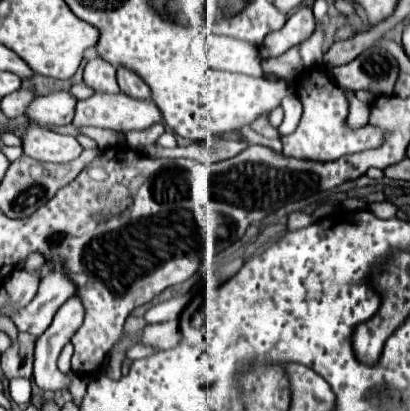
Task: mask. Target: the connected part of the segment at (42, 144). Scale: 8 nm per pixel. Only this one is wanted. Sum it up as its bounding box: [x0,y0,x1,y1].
[22,126,82,162]

